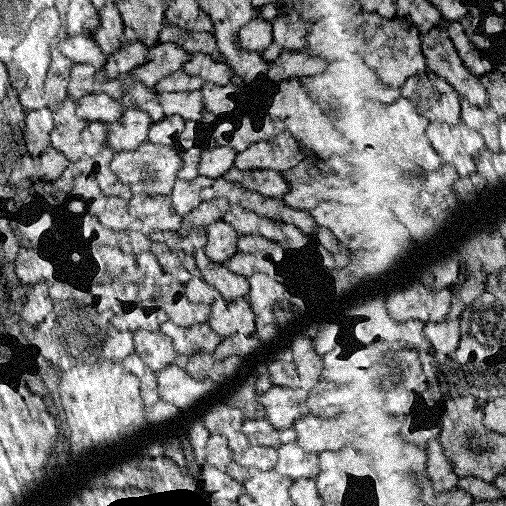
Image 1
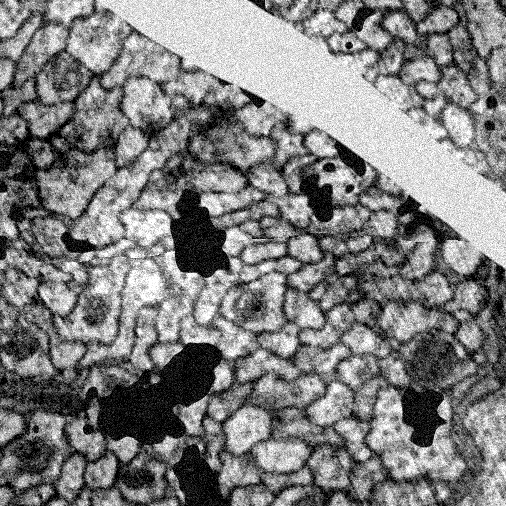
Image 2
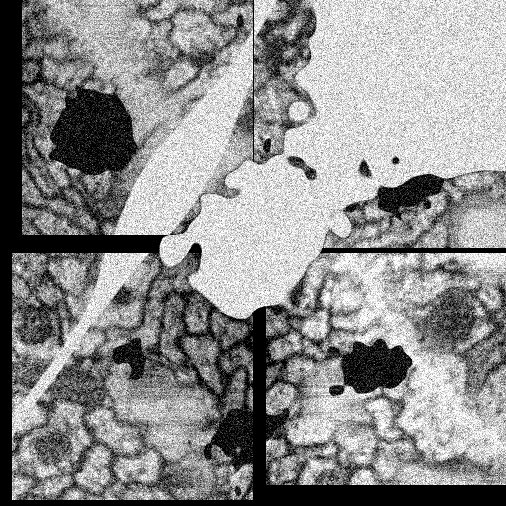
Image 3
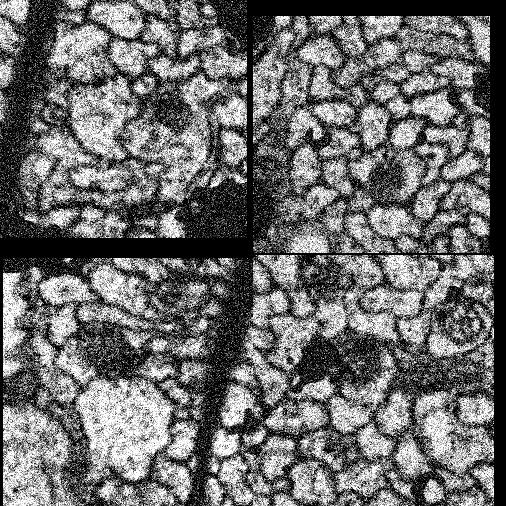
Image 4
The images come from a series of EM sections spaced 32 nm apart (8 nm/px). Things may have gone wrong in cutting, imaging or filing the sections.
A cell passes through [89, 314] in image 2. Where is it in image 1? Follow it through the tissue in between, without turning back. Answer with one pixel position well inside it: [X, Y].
[406, 299]

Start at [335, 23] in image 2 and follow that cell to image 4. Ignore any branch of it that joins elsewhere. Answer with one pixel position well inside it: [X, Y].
[465, 75]

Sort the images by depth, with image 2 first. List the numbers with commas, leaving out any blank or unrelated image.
2, 3, 1, 4

